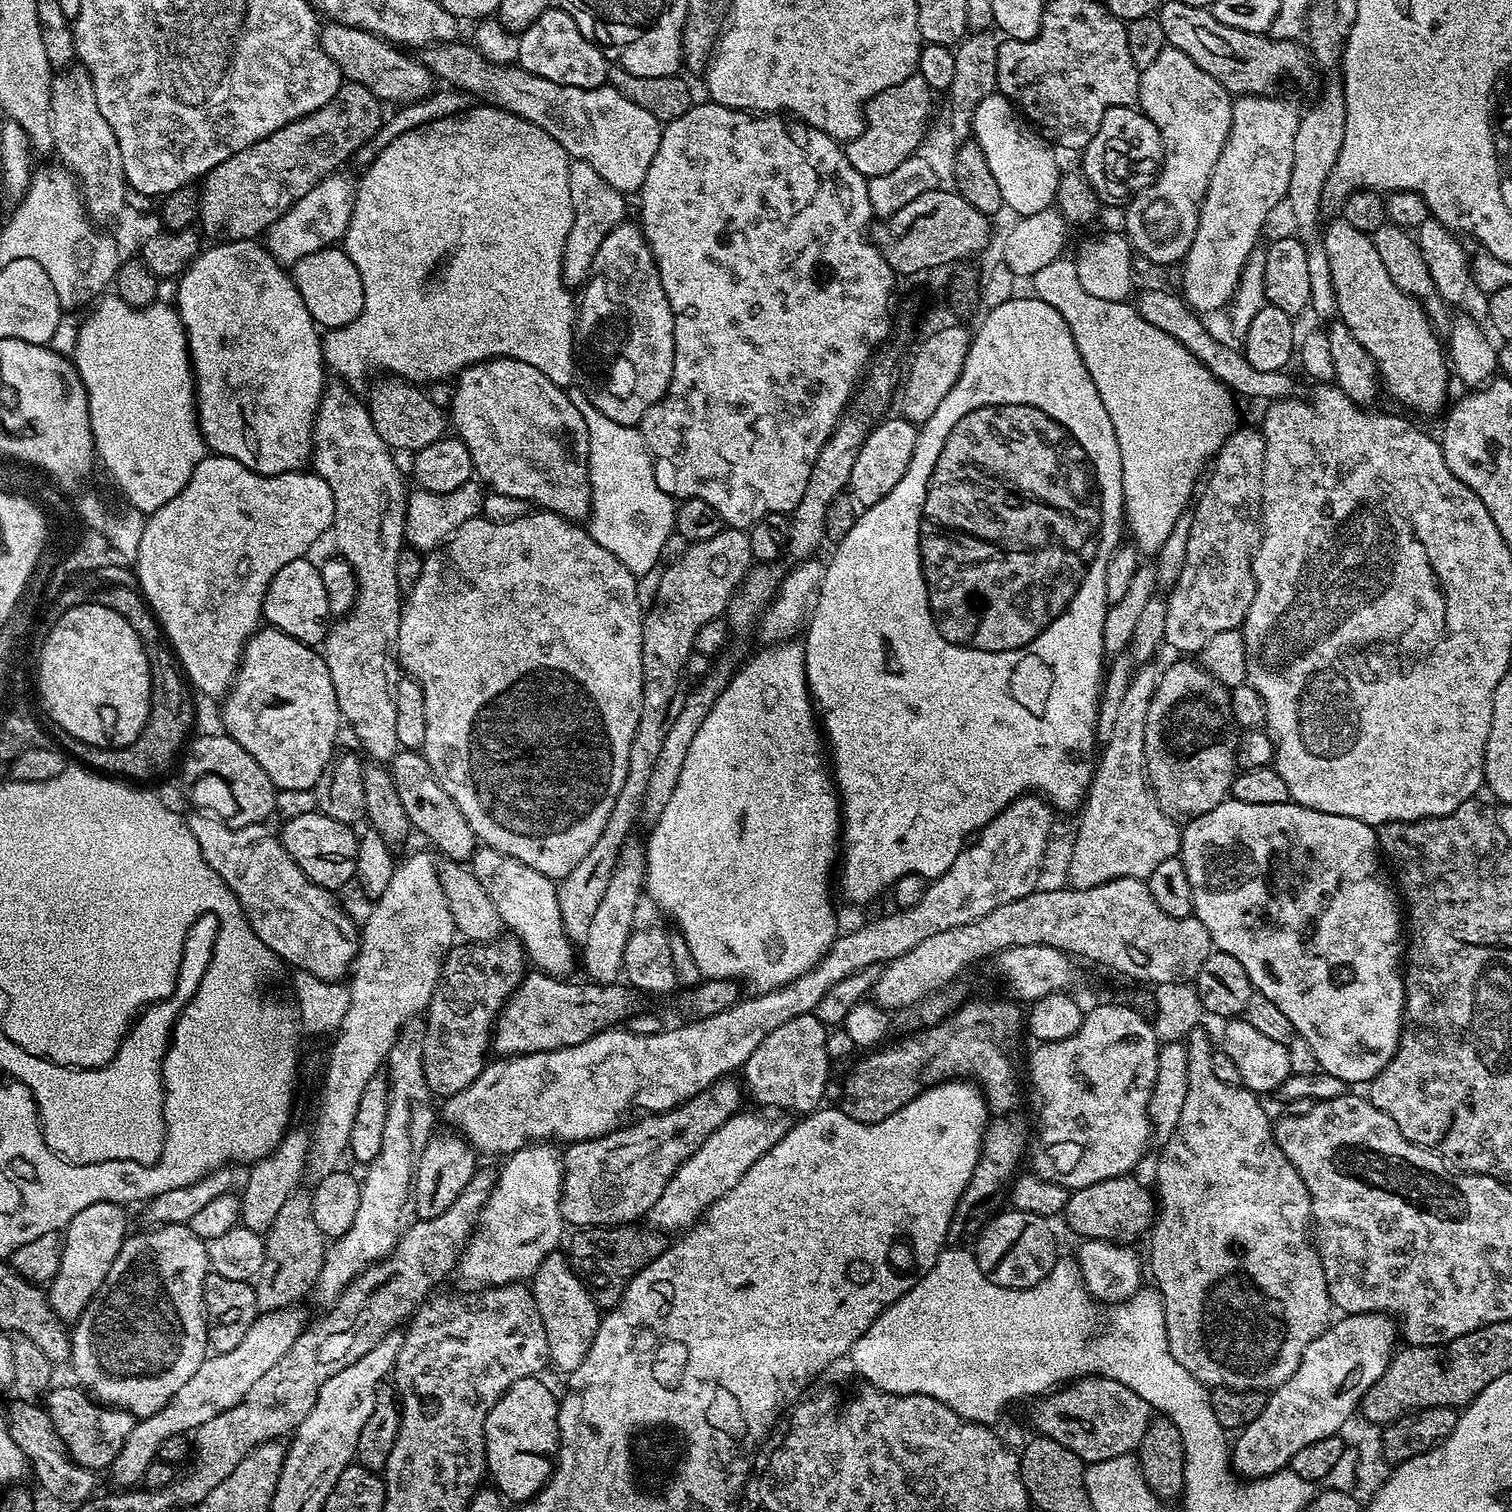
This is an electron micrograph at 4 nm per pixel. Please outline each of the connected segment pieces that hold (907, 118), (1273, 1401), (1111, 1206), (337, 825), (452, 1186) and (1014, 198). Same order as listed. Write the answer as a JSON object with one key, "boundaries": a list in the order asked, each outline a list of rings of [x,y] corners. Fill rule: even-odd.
{"boundaries":[[[[913,74],[870,98],[864,106],[864,132],[858,138],[843,145],[846,158],[858,174],[866,178],[878,174],[890,174],[897,166],[902,166],[912,156],[917,155],[926,140],[929,127],[928,115],[932,112],[934,93],[926,86],[926,78]]],[[[1367,1312],[1366,1314],[1341,1315],[1335,1322],[1329,1323],[1328,1329],[1322,1335],[1310,1342],[1306,1348],[1306,1354],[1302,1356],[1302,1362],[1298,1370],[1282,1382],[1282,1386],[1271,1389],[1266,1410],[1250,1422],[1239,1433],[1240,1436],[1230,1448],[1232,1467],[1241,1477],[1259,1478],[1274,1474],[1280,1468],[1291,1465],[1294,1454],[1298,1450],[1310,1446],[1310,1442],[1318,1442],[1318,1438],[1330,1438],[1341,1431],[1340,1427],[1358,1412],[1358,1405],[1364,1399],[1365,1394],[1382,1378],[1382,1374],[1388,1368],[1388,1364],[1397,1351],[1396,1336],[1398,1340],[1398,1324],[1389,1313]]],[[[1135,1175],[1115,1176],[1109,1180],[1098,1182],[1094,1186],[1077,1188],[1069,1195],[1066,1206],[1062,1213],[1062,1220],[1068,1223],[1072,1232],[1077,1232],[1080,1238],[1091,1238],[1094,1240],[1111,1240],[1113,1242],[1132,1242],[1135,1236],[1140,1236],[1153,1227],[1154,1217],[1158,1212],[1158,1204],[1154,1199],[1154,1192],[1140,1180],[1135,1180]]],[[[317,810],[284,820],[282,826],[284,829],[279,829],[278,832],[280,845],[286,854],[290,854],[290,858],[294,858],[294,862],[298,862],[302,874],[306,874],[310,882],[329,890],[337,890],[343,884],[353,883],[360,846],[357,833],[352,833],[353,825],[338,822]]],[[[451,1131],[434,1134],[426,1142],[426,1150],[422,1150],[416,1161],[414,1173],[414,1212],[421,1220],[429,1220],[438,1214],[446,1214],[450,1206],[454,1206],[454,1198],[466,1190],[466,1182],[474,1178],[478,1170],[478,1153],[463,1135]]],[[[999,92],[986,96],[973,112],[971,133],[986,156],[987,165],[990,166],[990,172],[994,175],[1008,210],[1012,209],[1016,215],[1024,217],[1049,209],[1055,203],[1062,175],[1054,152],[1055,147],[1021,114],[1012,101]]]]}

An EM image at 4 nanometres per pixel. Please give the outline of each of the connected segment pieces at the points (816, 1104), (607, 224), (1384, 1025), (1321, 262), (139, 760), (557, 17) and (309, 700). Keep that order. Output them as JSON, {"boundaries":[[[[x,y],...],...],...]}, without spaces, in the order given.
{"boundaries":[[[[809,1014],[790,1018],[788,1022],[782,1022],[782,1026],[778,1026],[778,1030],[766,1034],[766,1038],[762,1038],[762,1046],[758,1046],[758,1050],[754,1050],[754,1054],[750,1054],[750,1058],[742,1069],[742,1077],[744,1076],[745,1080],[743,1083],[746,1088],[746,1083],[748,1083],[753,1098],[760,1103],[757,1105],[768,1110],[783,1110],[785,1113],[800,1112],[796,1114],[815,1112],[817,1108],[821,1107],[823,1100],[820,1099],[823,1098],[824,1091],[828,1088],[830,1057],[827,1054],[827,1038],[829,1033],[829,1029],[815,1014]]],[[[581,160],[570,163],[570,198],[572,199],[572,225],[566,238],[566,246],[562,254],[562,278],[569,290],[576,290],[588,279],[592,270],[594,254],[598,254],[598,246],[602,246],[602,238],[614,230],[626,218],[624,212],[625,193],[614,190],[594,166]]],[[[1227,799],[1218,806],[1214,806],[1214,810],[1210,810],[1206,814],[1202,814],[1198,818],[1187,821],[1183,825],[1180,834],[1180,850],[1179,858],[1186,866],[1186,874],[1190,874],[1190,888],[1194,890],[1194,915],[1196,919],[1202,922],[1202,926],[1206,926],[1206,930],[1210,934],[1215,951],[1230,954],[1230,958],[1238,958],[1238,962],[1242,962],[1242,970],[1246,970],[1246,974],[1250,978],[1253,989],[1255,991],[1266,994],[1266,998],[1270,998],[1270,1002],[1274,1002],[1274,1006],[1278,1006],[1278,1010],[1282,1010],[1282,1014],[1286,1014],[1286,1018],[1290,1018],[1290,1026],[1293,1033],[1302,1038],[1306,1038],[1306,1042],[1310,1042],[1310,1047],[1314,1049],[1314,1058],[1318,1058],[1320,1063],[1319,1071],[1326,1074],[1334,1074],[1334,1078],[1342,1078],[1342,1082],[1346,1086],[1352,1084],[1367,1085],[1376,1077],[1380,1071],[1389,1064],[1394,1058],[1396,1047],[1400,1045],[1400,1029],[1404,1026],[1404,972],[1402,971],[1402,900],[1398,895],[1397,889],[1394,887],[1393,881],[1384,877],[1384,872],[1380,869],[1382,865],[1382,856],[1378,851],[1378,832],[1375,827],[1366,822],[1362,822],[1358,818],[1350,818],[1342,814],[1322,814],[1322,810],[1310,810],[1301,804],[1255,804],[1254,802],[1242,802],[1241,800]]],[[[1328,83],[1320,98],[1301,113],[1298,131],[1294,136],[1294,164],[1291,166],[1290,186],[1287,203],[1296,217],[1296,237],[1306,246],[1306,263],[1310,270],[1311,311],[1317,312],[1324,322],[1337,315],[1336,291],[1330,274],[1330,258],[1326,258],[1326,246],[1322,229],[1320,211],[1322,186],[1337,161],[1342,142],[1345,138],[1346,104],[1343,83]]],[[[156,668],[156,690],[152,691],[152,705],[148,721],[142,734],[138,734],[133,744],[123,749],[103,748],[102,746],[90,746],[90,742],[82,742],[78,738],[68,740],[68,736],[64,736],[64,742],[60,748],[68,744],[64,752],[69,757],[77,756],[80,759],[77,761],[81,765],[98,773],[115,774],[117,777],[127,778],[132,782],[156,780],[171,770],[172,763],[175,760],[177,763],[182,749],[189,743],[188,731],[192,728],[192,704],[188,701],[187,691],[189,692],[189,689],[186,687],[186,680],[180,668],[174,672],[172,668]]],[[[553,6],[538,14],[530,27],[519,33],[519,38],[518,64],[530,74],[538,74],[538,78],[546,78],[562,86],[605,87],[610,76],[609,61],[604,59],[598,45],[585,38],[582,30],[578,30],[574,18],[570,18],[570,14],[563,12],[559,6]]],[[[271,626],[253,632],[244,647],[244,658],[240,661],[236,678],[222,703],[223,731],[232,736],[234,742],[238,742],[238,746],[242,746],[242,750],[262,766],[262,770],[266,770],[270,782],[274,782],[277,789],[315,789],[322,770],[326,770],[337,751],[336,735],[342,729],[342,717],[334,694],[334,682],[330,682],[330,670],[323,655],[313,645],[298,642],[290,638],[290,634],[282,634]]]]}

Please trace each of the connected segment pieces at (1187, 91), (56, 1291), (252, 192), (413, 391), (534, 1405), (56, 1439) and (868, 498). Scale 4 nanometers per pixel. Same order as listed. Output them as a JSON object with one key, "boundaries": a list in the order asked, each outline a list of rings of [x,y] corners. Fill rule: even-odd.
{"boundaries":[[[[1164,47],[1153,64],[1142,69],[1138,107],[1159,130],[1164,154],[1154,182],[1139,189],[1123,209],[1123,231],[1139,255],[1156,264],[1172,264],[1183,261],[1190,250],[1208,179],[1230,134],[1232,102],[1222,85],[1177,48]]],[[[94,1202],[86,1210],[78,1210],[68,1224],[62,1239],[62,1266],[56,1277],[47,1285],[48,1300],[52,1308],[65,1322],[75,1322],[84,1313],[84,1307],[96,1297],[96,1291],[106,1283],[106,1274],[114,1266],[114,1258],[122,1250],[129,1235],[125,1205],[114,1202]]],[[[351,82],[341,83],[338,94],[334,94],[334,98],[330,98],[330,102],[326,102],[326,106],[322,106],[318,110],[314,110],[308,116],[303,116],[297,120],[291,120],[286,126],[282,126],[278,130],[274,130],[274,134],[270,134],[266,138],[262,138],[258,142],[254,142],[254,146],[246,146],[246,150],[238,150],[238,154],[234,154],[230,158],[226,158],[226,162],[222,162],[218,166],[214,166],[209,170],[208,175],[203,177],[202,183],[198,188],[198,224],[204,227],[202,229],[205,237],[213,236],[211,239],[216,242],[226,240],[256,240],[263,237],[267,233],[268,228],[278,218],[282,218],[286,214],[286,210],[290,210],[298,202],[298,198],[306,198],[306,194],[310,194],[310,190],[314,190],[314,186],[318,186],[318,182],[322,182],[327,176],[333,172],[341,171],[351,161],[353,154],[358,150],[358,146],[362,146],[378,131],[378,126],[382,126],[386,119],[386,112],[383,112],[382,102],[374,94],[370,94],[370,90],[366,90],[366,86],[358,86]]],[[[384,378],[388,380],[380,380],[366,395],[366,403],[368,405],[368,413],[374,422],[374,430],[378,430],[378,434],[382,434],[382,442],[386,442],[388,447],[397,453],[408,452],[414,454],[418,450],[422,450],[426,446],[430,446],[432,442],[438,442],[445,439],[444,424],[446,428],[446,412],[445,409],[436,406],[428,397],[427,391],[423,387],[417,386],[407,380],[399,378]]],[[[538,1376],[518,1378],[494,1402],[490,1414],[486,1414],[484,1441],[487,1475],[501,1496],[509,1501],[527,1502],[544,1489],[552,1476],[553,1453],[560,1442],[559,1414],[557,1398],[542,1386]]],[[[21,1400],[9,1405],[8,1429],[11,1438],[17,1443],[29,1463],[32,1465],[32,1474],[40,1482],[45,1493],[50,1494],[63,1504],[78,1506],[85,1500],[91,1499],[95,1493],[95,1471],[77,1463],[69,1455],[66,1445],[55,1430],[52,1418],[46,1410],[34,1405],[30,1400]]],[[[885,418],[870,430],[866,442],[858,450],[858,459],[854,461],[854,470],[850,470],[850,482],[847,491],[860,503],[861,509],[874,506],[902,482],[902,474],[906,474],[906,466],[910,466],[910,458],[914,458],[917,425],[906,419]]]]}

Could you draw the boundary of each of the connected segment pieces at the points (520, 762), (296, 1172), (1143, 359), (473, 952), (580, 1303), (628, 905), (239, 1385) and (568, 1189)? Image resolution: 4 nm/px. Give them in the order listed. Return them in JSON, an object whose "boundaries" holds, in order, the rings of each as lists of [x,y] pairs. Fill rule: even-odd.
{"boundaries":[[[[543,510],[529,511],[527,516],[501,524],[495,524],[492,520],[485,520],[483,515],[478,515],[472,520],[462,522],[462,526],[458,526],[458,530],[448,537],[447,548],[453,574],[461,576],[472,588],[451,584],[448,581],[448,572],[444,569],[443,562],[435,560],[435,555],[425,555],[422,574],[418,574],[418,582],[414,582],[414,590],[403,597],[400,625],[396,635],[396,658],[399,667],[412,679],[417,680],[426,694],[426,742],[422,749],[423,754],[430,762],[430,770],[436,775],[436,781],[440,783],[442,790],[446,790],[446,794],[450,794],[450,798],[454,798],[454,802],[458,802],[458,810],[462,810],[462,814],[466,814],[466,822],[470,822],[470,830],[474,830],[476,839],[481,845],[498,850],[510,858],[518,858],[518,862],[526,862],[526,866],[534,866],[534,870],[538,870],[538,874],[546,874],[551,880],[559,882],[563,876],[570,874],[570,870],[574,870],[574,866],[578,866],[578,862],[582,862],[582,858],[586,858],[590,846],[594,846],[594,842],[598,842],[598,838],[602,834],[602,826],[606,826],[606,818],[610,818],[610,810],[614,810],[618,790],[622,790],[622,782],[626,782],[626,766],[630,762],[630,742],[634,742],[634,730],[638,730],[638,718],[642,706],[642,626],[644,618],[642,607],[640,608],[640,592],[636,589],[637,577],[633,576],[630,570],[626,570],[626,566],[622,566],[622,562],[618,562],[618,558],[614,558],[614,554],[610,554],[610,550],[598,546],[598,542],[594,542],[594,538],[579,523],[565,520],[556,512]]],[[[295,1128],[284,1133],[282,1142],[276,1147],[275,1152],[255,1161],[249,1167],[248,1181],[243,1186],[240,1202],[243,1227],[261,1234],[267,1233],[278,1210],[282,1210],[286,1203],[286,1198],[290,1198],[290,1194],[301,1187],[300,1179],[305,1179],[306,1176],[310,1136],[307,1131],[304,1133],[302,1129]]],[[[1059,258],[1050,262],[1030,277],[1030,284],[1037,300],[1054,306],[1058,314],[1066,318],[1070,334],[1074,334],[1078,354],[1082,354],[1082,362],[1090,378],[1094,378],[1094,386],[1098,386],[1102,406],[1106,406],[1106,414],[1110,414],[1110,422],[1114,422],[1114,434],[1118,438],[1122,458],[1124,515],[1130,536],[1132,532],[1131,543],[1141,553],[1159,553],[1178,518],[1189,511],[1206,465],[1234,431],[1234,393],[1186,346],[1182,346],[1182,342],[1170,338],[1170,334],[1158,330],[1158,326],[1150,326],[1150,322],[1142,319],[1131,303],[1107,301],[1088,294],[1078,282],[1071,259]]],[[[497,938],[487,944],[478,944],[475,942],[460,942],[453,947],[452,951],[448,953],[448,957],[444,960],[444,968],[440,971],[441,983],[437,984],[432,1000],[428,1003],[426,1009],[426,1023],[424,1025],[424,1041],[422,1042],[422,1070],[426,1074],[426,1086],[431,1089],[433,1095],[440,1098],[447,1098],[456,1093],[460,1093],[470,1086],[470,1082],[474,1082],[474,1078],[478,1078],[478,1074],[482,1074],[486,1057],[489,1055],[490,1045],[492,1043],[492,1034],[496,1027],[496,1019],[500,1016],[500,1011],[504,1008],[504,1003],[516,993],[516,987],[523,982],[526,975],[526,953],[523,944],[519,939],[511,938],[512,940],[504,940],[505,938]]],[[[557,1250],[542,1262],[530,1281],[534,1302],[538,1302],[538,1314],[542,1314],[542,1326],[546,1326],[546,1342],[551,1363],[564,1374],[570,1374],[586,1358],[602,1319],[602,1309],[592,1297],[592,1289],[580,1279],[571,1259]]],[[[630,838],[622,846],[618,854],[618,862],[614,866],[614,874],[610,874],[610,886],[606,886],[606,895],[598,911],[594,913],[594,922],[586,934],[586,942],[582,946],[582,972],[593,984],[614,984],[621,979],[624,971],[624,955],[626,942],[630,942],[632,933],[637,927],[636,911],[640,908],[640,895],[646,892],[648,875],[648,853],[645,845]]],[[[293,1306],[291,1308],[280,1308],[277,1312],[260,1312],[256,1321],[246,1332],[246,1338],[234,1346],[229,1352],[217,1352],[209,1355],[198,1366],[194,1378],[166,1402],[162,1410],[158,1410],[152,1416],[145,1416],[137,1419],[133,1426],[133,1432],[125,1440],[121,1452],[114,1458],[110,1467],[113,1485],[136,1486],[141,1483],[146,1474],[147,1467],[154,1463],[162,1452],[162,1445],[165,1445],[171,1436],[191,1433],[201,1428],[210,1418],[222,1414],[222,1410],[230,1410],[242,1398],[246,1398],[246,1390],[278,1362],[294,1346],[294,1342],[306,1330],[310,1317],[304,1306]]],[[[725,1078],[717,1080],[704,1092],[690,1098],[685,1104],[669,1108],[666,1112],[645,1115],[645,1120],[637,1124],[625,1123],[605,1136],[595,1136],[593,1140],[577,1140],[569,1143],[563,1151],[564,1161],[564,1192],[560,1196],[560,1209],[564,1215],[565,1225],[573,1229],[602,1228],[614,1224],[630,1224],[640,1222],[647,1217],[648,1212],[662,1198],[662,1190],[670,1182],[670,1178],[722,1126],[731,1116],[741,1111],[740,1088],[735,1084],[735,1079]]]]}

